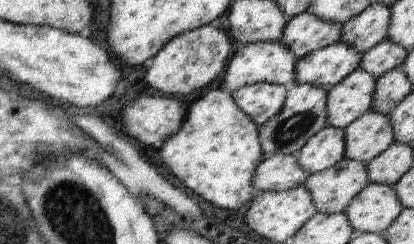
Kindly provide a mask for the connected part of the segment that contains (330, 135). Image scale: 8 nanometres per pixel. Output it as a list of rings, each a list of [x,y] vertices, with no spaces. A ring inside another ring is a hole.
[[[326,126],[313,135],[297,153],[299,166],[312,175],[334,167],[345,157],[344,130]]]

